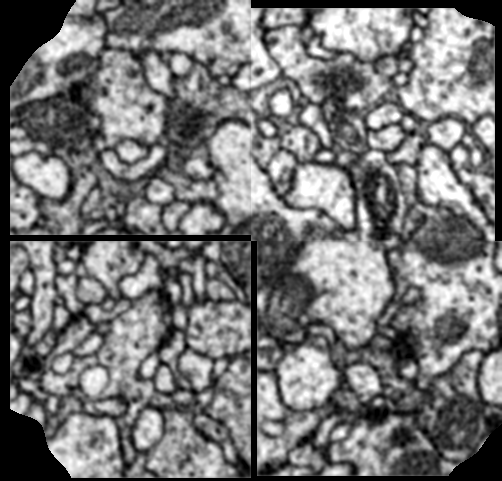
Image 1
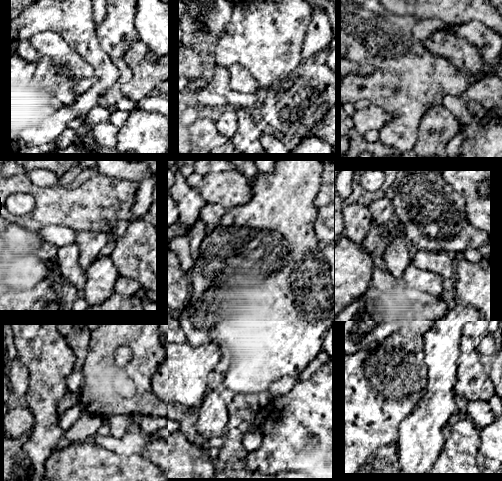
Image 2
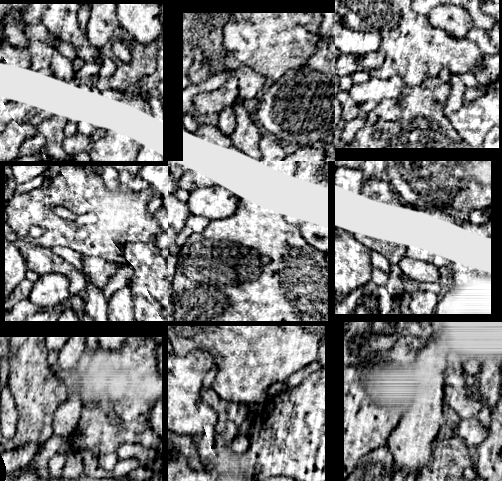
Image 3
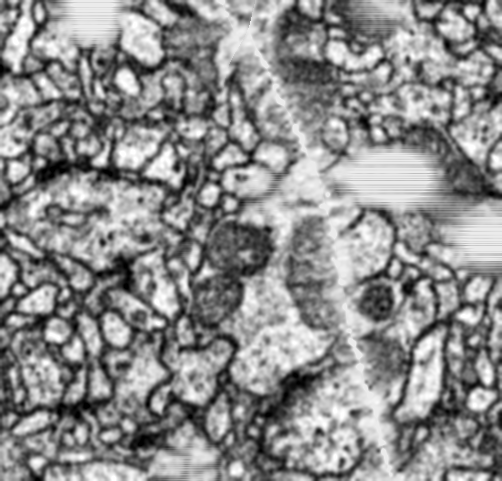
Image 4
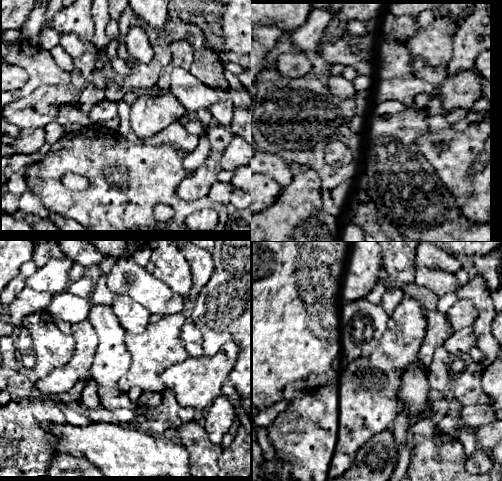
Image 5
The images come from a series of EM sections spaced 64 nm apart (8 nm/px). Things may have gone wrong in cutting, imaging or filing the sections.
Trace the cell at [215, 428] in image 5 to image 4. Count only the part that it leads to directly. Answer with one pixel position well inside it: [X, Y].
[218, 419]

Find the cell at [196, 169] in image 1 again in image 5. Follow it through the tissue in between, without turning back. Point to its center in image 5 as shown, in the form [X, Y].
[263, 163]

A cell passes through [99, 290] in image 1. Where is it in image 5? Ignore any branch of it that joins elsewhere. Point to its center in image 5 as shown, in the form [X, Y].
[105, 109]

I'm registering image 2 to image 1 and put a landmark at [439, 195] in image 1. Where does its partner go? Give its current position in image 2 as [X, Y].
[432, 339]

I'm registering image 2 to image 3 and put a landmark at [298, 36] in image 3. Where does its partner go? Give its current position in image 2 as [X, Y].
[287, 36]

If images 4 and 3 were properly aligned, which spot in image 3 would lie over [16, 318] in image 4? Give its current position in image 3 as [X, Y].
[28, 307]

